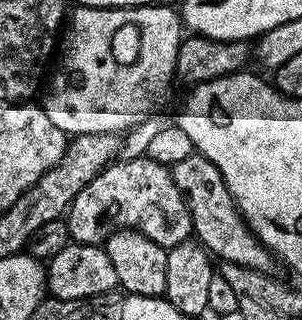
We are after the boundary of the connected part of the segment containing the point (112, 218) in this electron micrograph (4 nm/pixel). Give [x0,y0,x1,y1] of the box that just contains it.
[66,155,193,249]

